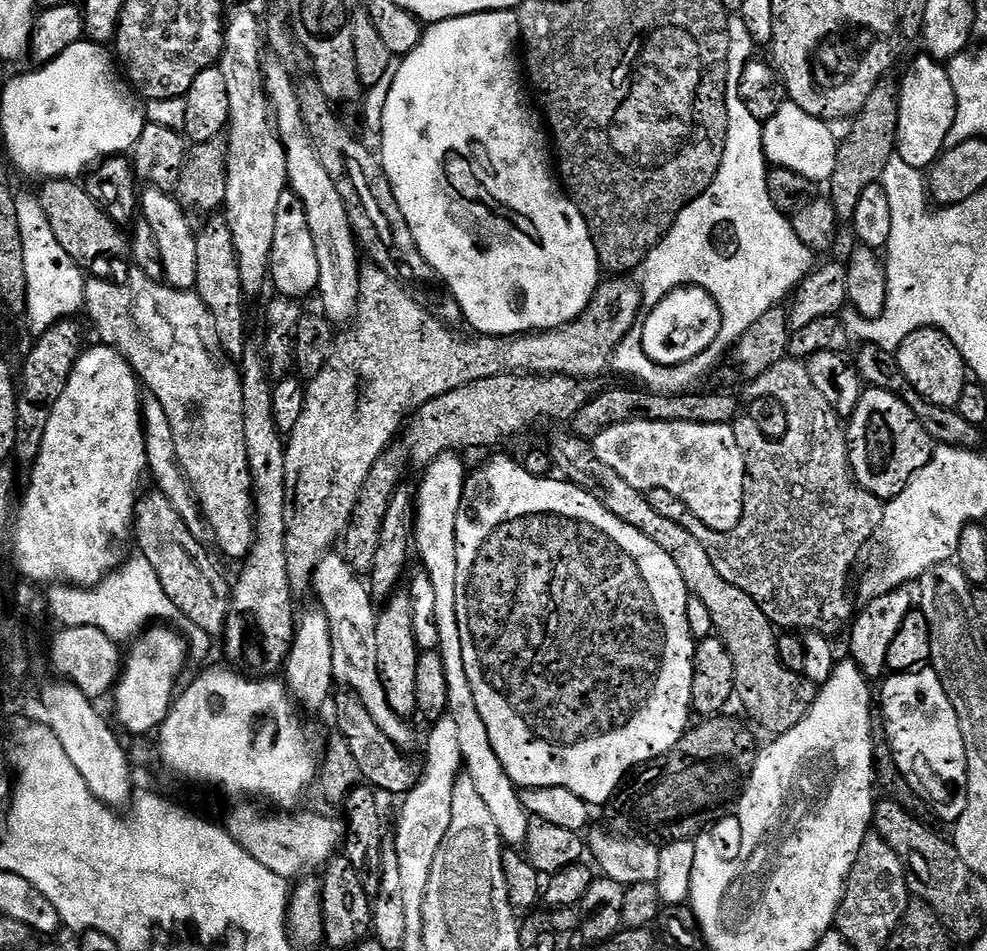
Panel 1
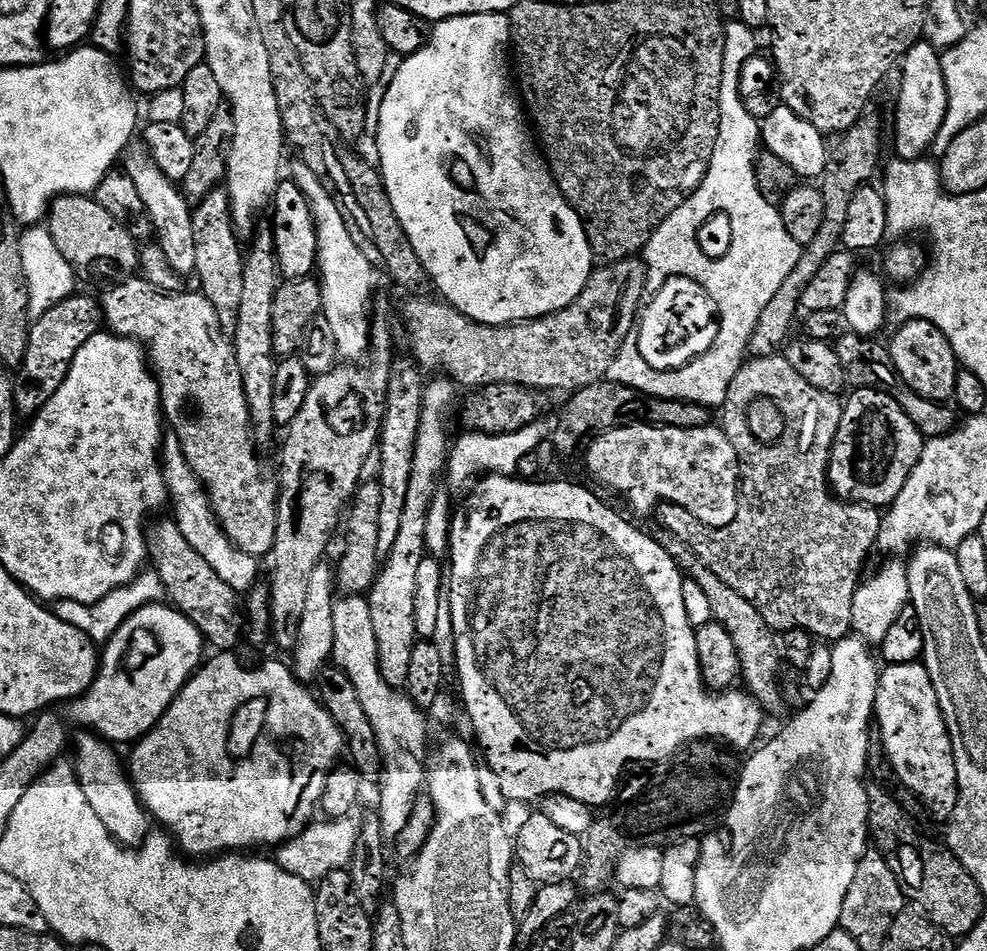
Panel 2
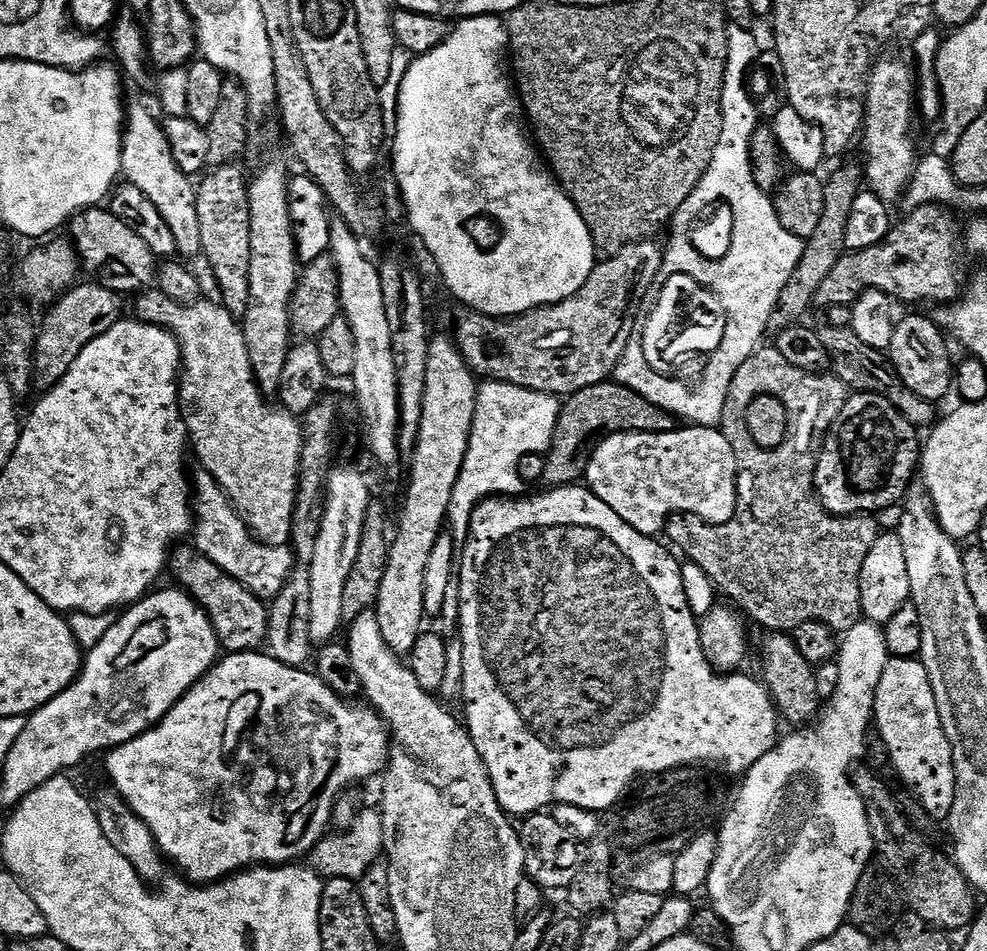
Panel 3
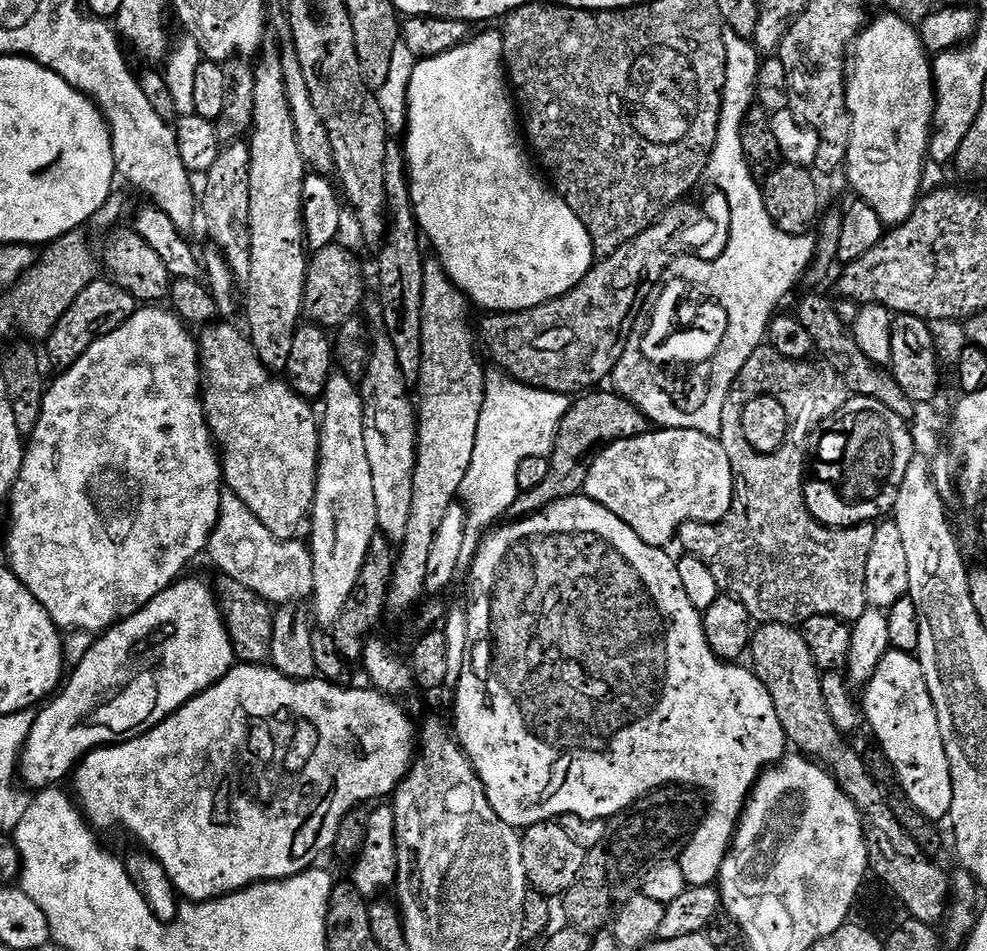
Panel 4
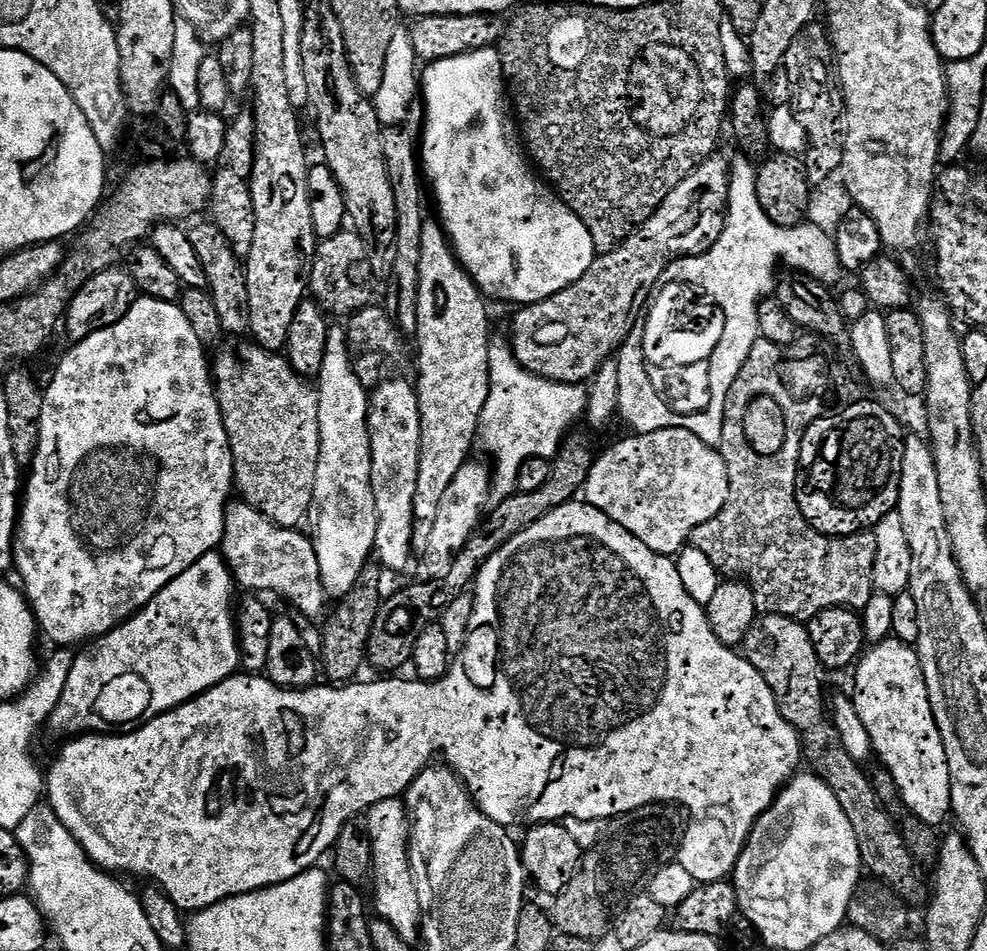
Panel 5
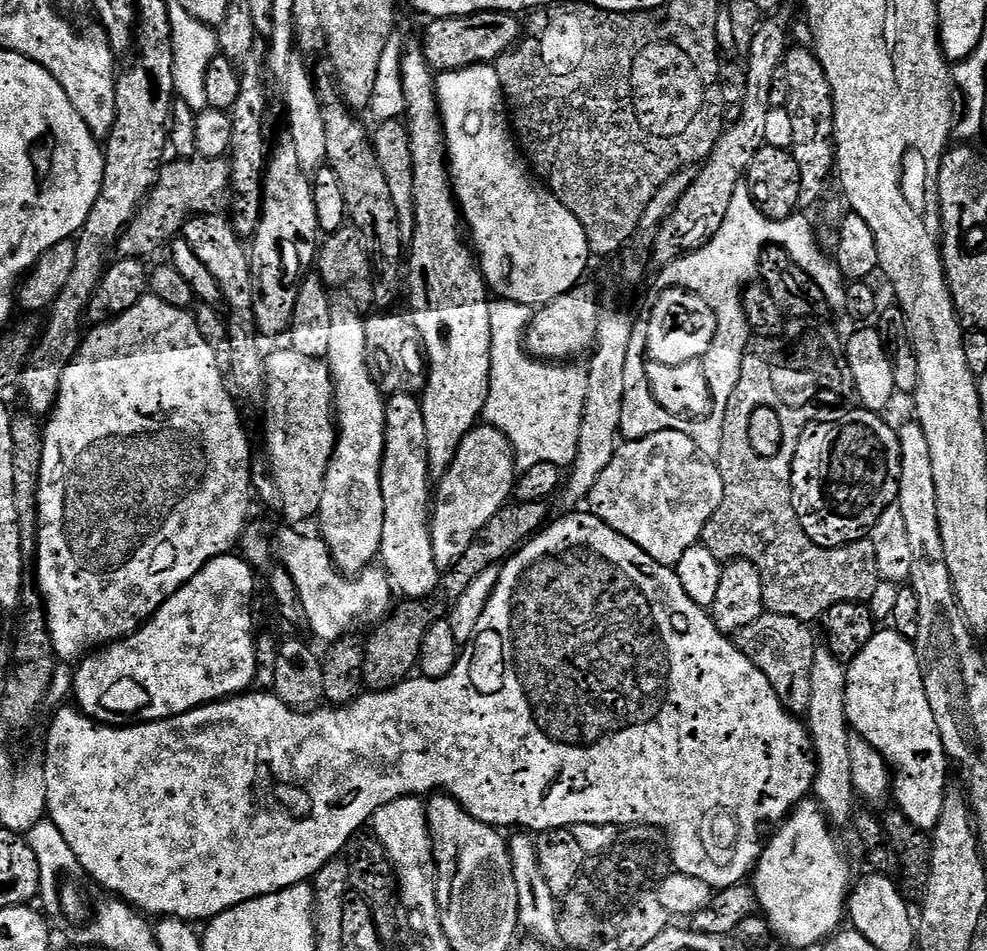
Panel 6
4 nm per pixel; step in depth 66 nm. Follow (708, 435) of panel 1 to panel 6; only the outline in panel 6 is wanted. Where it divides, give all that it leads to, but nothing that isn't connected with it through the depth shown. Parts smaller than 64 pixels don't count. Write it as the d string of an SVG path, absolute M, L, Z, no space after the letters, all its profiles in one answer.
M661 430L641 440L621 443L613 460L602 470L586 499L589 509L618 534L624 535L655 562L675 566L691 547L698 544L703 528L724 498L722 474L711 459L705 458L696 442L678 430Z

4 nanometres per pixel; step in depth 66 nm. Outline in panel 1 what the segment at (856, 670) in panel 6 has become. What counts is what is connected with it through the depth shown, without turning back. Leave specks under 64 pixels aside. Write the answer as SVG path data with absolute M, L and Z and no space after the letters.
M924 666L919 670L889 675L883 684L884 689L881 692L879 689L878 692L878 704L879 707L880 704L884 707L882 709L884 725L888 731L888 741L892 747L894 762L898 762L898 770L923 793L934 816L940 820L955 822L958 818L962 818L962 810L966 810L968 801L968 763L958 714L938 674L931 666Z

